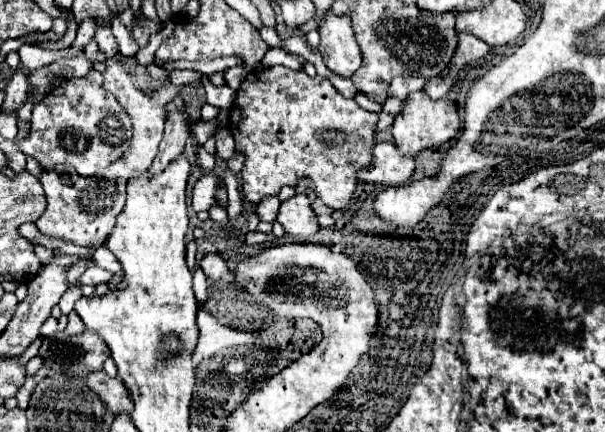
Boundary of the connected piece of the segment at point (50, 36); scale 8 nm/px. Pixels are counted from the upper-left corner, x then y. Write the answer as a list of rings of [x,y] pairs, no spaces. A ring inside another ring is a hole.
[[[53,18],[53,27],[47,32],[47,34],[39,34],[39,36],[35,36],[35,33],[33,33],[20,38],[28,38],[28,42],[32,43],[35,41],[58,40],[64,36],[66,29],[67,25],[63,20],[59,18]]]

